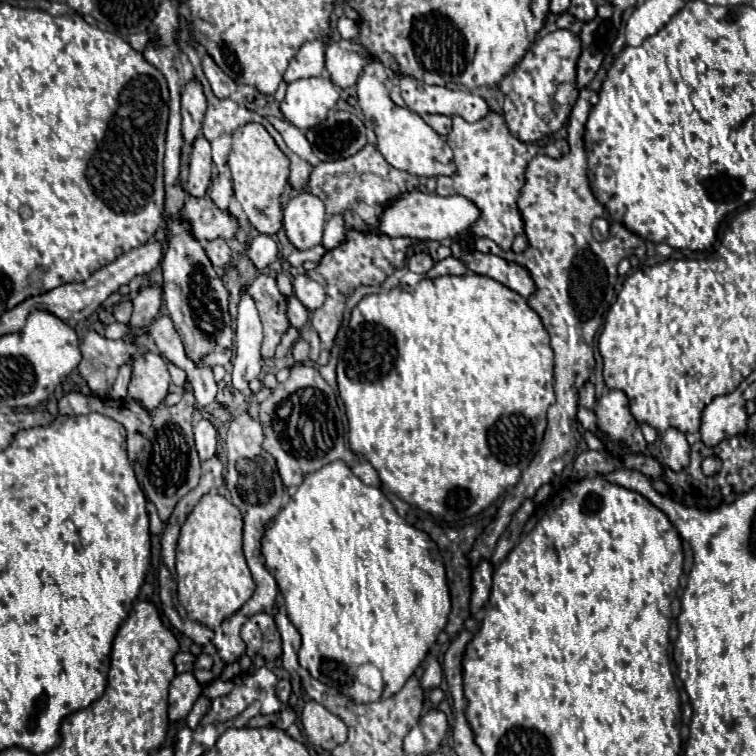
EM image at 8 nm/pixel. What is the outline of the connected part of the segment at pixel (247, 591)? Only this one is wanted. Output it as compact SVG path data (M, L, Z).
M218 492L204 494L200 502L194 506L194 510L188 514L186 522L182 524L178 546L176 546L176 570L178 570L180 604L186 608L190 620L208 628L220 626L222 620L238 612L254 594L256 586L242 552L242 514L230 500L226 500Z

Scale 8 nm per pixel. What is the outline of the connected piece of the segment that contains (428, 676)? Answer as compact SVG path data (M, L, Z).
M430 654L430 660L426 664L426 670L424 670L420 682L422 682L424 688L436 688L436 686L440 686L440 682L442 682L442 668L438 664L438 656L436 654Z

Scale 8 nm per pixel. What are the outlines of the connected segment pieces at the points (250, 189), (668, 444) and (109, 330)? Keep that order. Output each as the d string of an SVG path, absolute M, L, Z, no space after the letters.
M250 122L238 128L232 136L232 152L230 152L230 178L234 184L234 196L242 204L250 224L262 234L276 234L282 228L282 206L280 196L288 184L288 158L280 152L272 136L266 132L262 124Z
M676 428L664 430L660 434L660 454L662 462L668 468L672 468L674 472L682 470L690 460L690 446L686 442L686 436Z
M112 322L112 324L106 326L106 338L118 340L118 338L122 338L126 332L128 332L128 326L126 326L126 324L120 324L120 322Z

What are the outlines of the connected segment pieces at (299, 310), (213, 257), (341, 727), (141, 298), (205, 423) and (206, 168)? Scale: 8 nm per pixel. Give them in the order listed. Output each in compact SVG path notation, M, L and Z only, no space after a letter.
M296 296L288 298L288 320L298 330L304 328L308 322L308 310L304 308L304 304Z
M220 238L210 240L210 242L204 244L204 250L206 250L206 254L208 254L208 258L214 266L224 268L224 266L230 264L230 248L224 240L220 240Z
M308 702L300 718L302 718L302 726L308 742L314 744L314 748L318 750L330 752L346 740L346 734L348 734L346 724L318 702Z
M148 286L148 288L142 288L134 300L134 312L132 312L132 318L128 322L128 326L132 330L138 330L138 328L144 328L144 326L150 326L152 320L160 314L162 310L162 290L158 286Z
M200 420L194 426L194 438L200 460L208 460L216 454L216 428L210 424L210 420Z
M198 138L192 146L190 154L190 170L188 170L188 192L190 196L204 196L210 184L212 158L210 144L204 138Z

